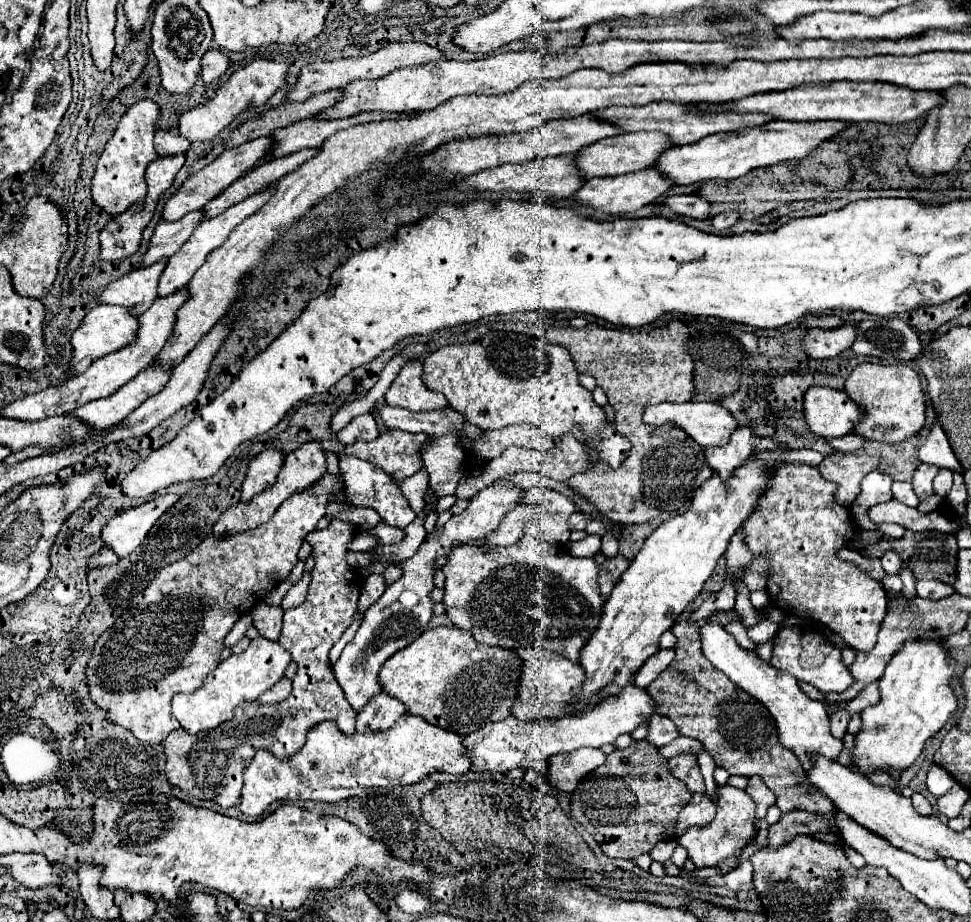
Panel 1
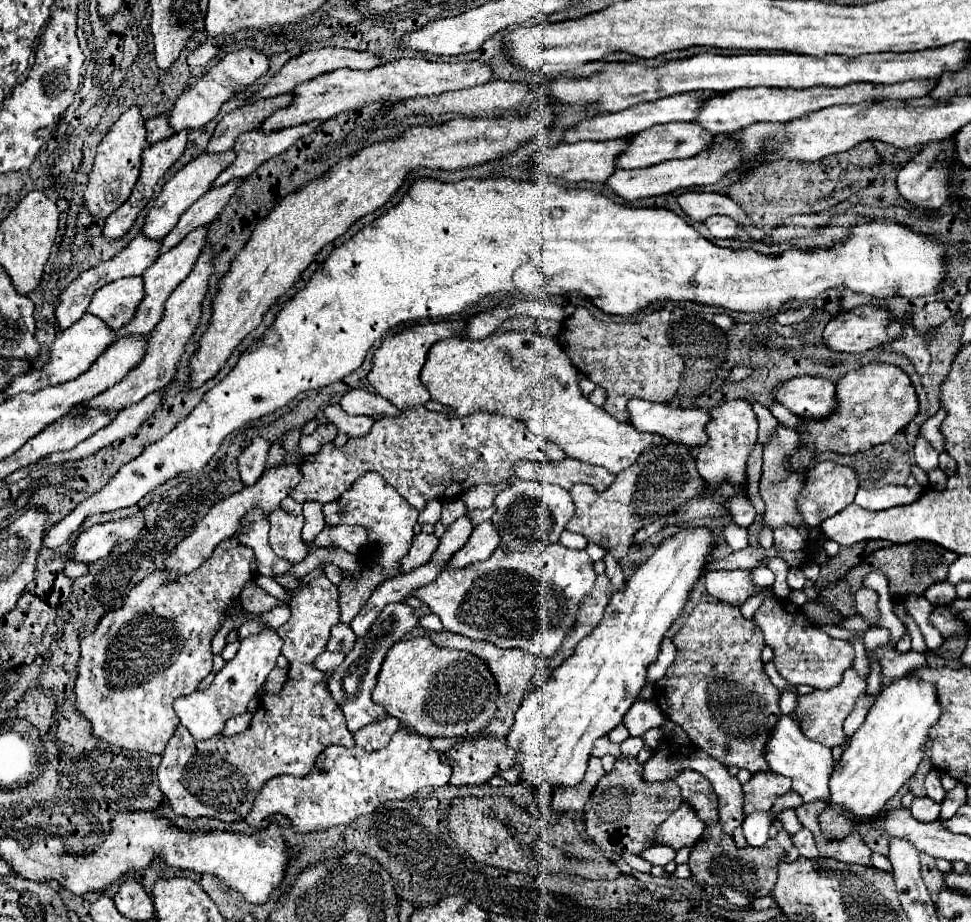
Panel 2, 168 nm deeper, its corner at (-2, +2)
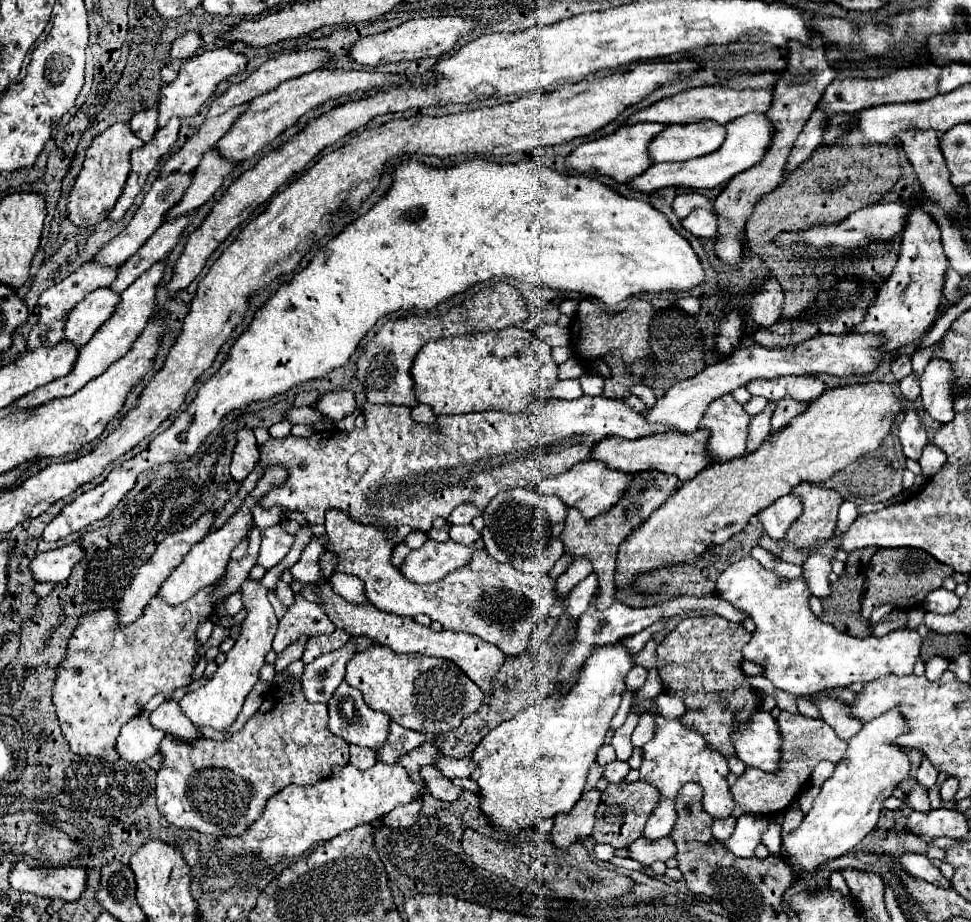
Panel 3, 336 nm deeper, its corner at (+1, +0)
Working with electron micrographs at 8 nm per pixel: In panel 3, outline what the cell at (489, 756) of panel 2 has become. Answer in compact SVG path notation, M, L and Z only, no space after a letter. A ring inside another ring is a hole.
M439 774L439 778L425 780L425 784L427 784L427 792L431 792L431 794L433 794L435 798L439 798L439 800L453 802L453 800L457 800L457 798L463 794L463 788L455 786L449 778L445 778L445 776L441 776L441 774Z

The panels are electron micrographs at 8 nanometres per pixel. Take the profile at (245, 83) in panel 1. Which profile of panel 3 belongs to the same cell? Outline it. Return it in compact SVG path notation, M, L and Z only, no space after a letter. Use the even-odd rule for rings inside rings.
M217 48L217 50L211 50L211 52L203 52L191 60L187 60L181 70L179 70L179 76L175 82L167 84L163 90L161 90L161 100L159 100L159 126L167 124L167 120L171 118L193 118L203 106L205 102L215 94L217 86L243 72L247 68L247 58L243 54L237 54L233 52L231 48Z

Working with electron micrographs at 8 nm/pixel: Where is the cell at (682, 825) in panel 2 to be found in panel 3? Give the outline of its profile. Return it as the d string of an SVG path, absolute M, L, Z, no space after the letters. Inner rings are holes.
M641 836L629 846L629 858L639 860L645 866L651 866L657 860L665 862L669 858L675 858L675 852L677 852L675 842L669 836L659 840L647 840L645 836Z

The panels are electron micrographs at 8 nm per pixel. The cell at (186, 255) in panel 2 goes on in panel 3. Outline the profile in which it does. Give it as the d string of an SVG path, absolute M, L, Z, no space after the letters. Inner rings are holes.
M161 260L159 264L155 264L151 270L143 272L123 294L121 294L121 304L117 306L115 314L95 332L95 336L79 350L79 358L75 362L75 368L71 370L71 374L63 376L61 380L53 380L51 384L23 396L23 400L15 402L15 406L39 406L39 404L45 404L49 400L55 400L55 398L63 398L63 396L71 396L75 394L79 388L83 388L83 384L87 384L89 380L101 376L115 360L119 360L119 356L123 356L123 352L127 352L127 348L131 348L133 340L139 336L139 332L143 332L143 328L147 326L149 318L153 316L155 312L155 300L157 300L157 286L159 282L163 280L163 274L165 274L165 268L167 268L167 262Z

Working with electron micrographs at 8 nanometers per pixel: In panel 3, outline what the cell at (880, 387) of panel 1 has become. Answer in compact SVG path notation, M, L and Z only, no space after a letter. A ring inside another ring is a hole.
M883 382L847 384L825 390L823 396L795 416L789 426L771 432L759 450L723 464L711 464L703 472L697 472L695 478L683 482L647 522L623 540L617 556L615 586L625 588L633 576L651 572L661 564L691 562L695 556L701 556L711 542L723 544L741 532L751 516L789 494L793 486L829 480L859 456L877 450L881 440L891 432L899 412L903 412L901 400L893 388Z

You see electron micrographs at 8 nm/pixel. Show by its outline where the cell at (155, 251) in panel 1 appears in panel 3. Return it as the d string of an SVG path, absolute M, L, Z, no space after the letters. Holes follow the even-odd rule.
M87 262L83 264L77 272L73 272L71 276L67 276L63 282L51 286L49 290L45 290L39 298L39 322L33 326L29 338L27 338L27 344L29 344L29 350L33 348L39 348L39 346L53 346L57 344L61 338L63 338L63 328L65 328L65 318L69 316L69 312L87 296L91 294L93 290L97 288L103 288L103 286L109 286L115 276L119 274L119 268L103 268L103 264L95 264L93 262Z

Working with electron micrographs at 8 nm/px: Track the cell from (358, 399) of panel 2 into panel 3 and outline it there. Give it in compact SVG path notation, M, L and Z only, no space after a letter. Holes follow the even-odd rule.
M351 390L327 392L325 396L319 398L319 402L315 404L315 408L319 412L323 412L325 416L329 416L333 422L339 422L339 420L347 418L349 414L353 414L357 410L355 392L351 392Z

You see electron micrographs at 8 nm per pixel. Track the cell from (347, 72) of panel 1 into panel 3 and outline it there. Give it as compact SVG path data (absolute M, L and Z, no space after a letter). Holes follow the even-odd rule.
M307 50L307 52L291 52L291 54L277 56L277 58L273 58L273 60L267 60L267 62L265 62L261 68L257 68L245 82L231 86L225 94L221 94L219 98L215 98L215 102L211 104L207 116L213 118L213 116L219 116L219 114L227 112L227 110L233 108L233 106L251 102L253 98L257 98L257 96L261 96L261 94L265 94L265 92L271 92L275 86L279 86L279 84L285 82L285 80L297 78L297 76L303 76L303 74L309 74L309 72L313 72L313 70L319 70L319 68L327 66L327 64L331 62L331 58L333 58L333 54L327 52L327 50Z

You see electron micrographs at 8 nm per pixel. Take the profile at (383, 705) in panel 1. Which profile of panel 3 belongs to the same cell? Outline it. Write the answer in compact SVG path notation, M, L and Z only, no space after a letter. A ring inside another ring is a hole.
M351 744L351 764L355 764L357 768L371 768L377 762L377 750L375 748L359 748L355 744Z

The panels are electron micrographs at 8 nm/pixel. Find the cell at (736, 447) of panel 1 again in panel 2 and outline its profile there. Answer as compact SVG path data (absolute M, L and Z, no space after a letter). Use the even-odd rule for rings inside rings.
M728 400L724 404L712 408L710 420L714 420L714 422L706 424L708 442L700 446L700 452L696 456L696 468L698 468L700 476L710 484L712 490L720 488L722 494L728 498L728 508L732 512L732 520L738 526L748 528L756 516L754 506L746 498L736 498L734 490L736 490L736 486L740 486L744 482L746 462L756 444L756 436L758 436L758 420L750 408L750 402L746 402L746 400Z

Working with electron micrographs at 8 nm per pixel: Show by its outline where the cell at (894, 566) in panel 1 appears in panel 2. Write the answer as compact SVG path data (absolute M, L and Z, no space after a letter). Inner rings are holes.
M872 628L872 630L868 630L868 632L864 634L864 650L866 650L866 656L870 658L870 654L872 654L878 646L886 644L888 640L890 640L890 632L888 632L886 628Z

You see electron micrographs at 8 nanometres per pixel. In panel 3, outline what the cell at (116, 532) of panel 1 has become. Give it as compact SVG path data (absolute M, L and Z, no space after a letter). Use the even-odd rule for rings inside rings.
M71 542L67 546L49 550L49 552L41 552L33 562L31 562L31 570L37 582L63 582L69 578L73 566L83 560L85 550L79 542Z

